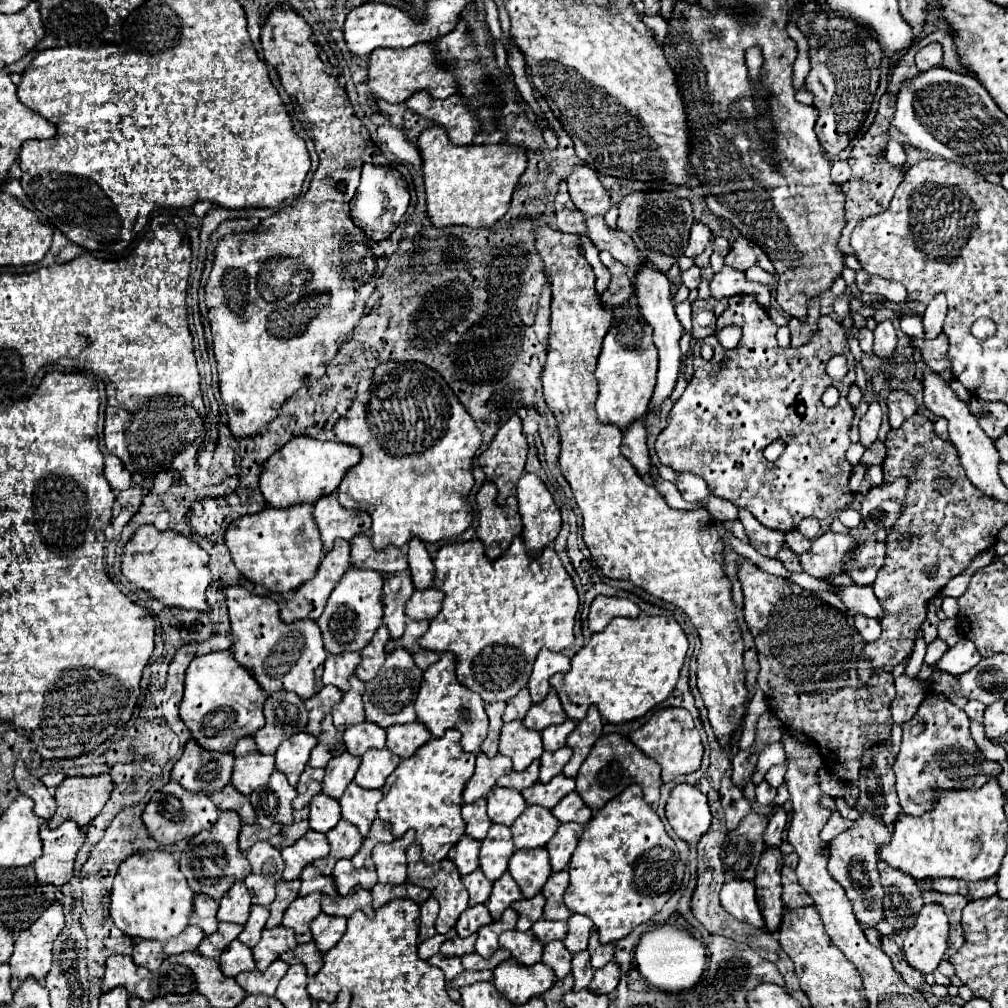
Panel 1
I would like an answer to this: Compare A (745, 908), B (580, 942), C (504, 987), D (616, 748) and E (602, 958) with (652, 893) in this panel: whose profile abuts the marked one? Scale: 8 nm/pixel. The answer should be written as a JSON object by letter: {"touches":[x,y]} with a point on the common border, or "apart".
{"A":"apart","B":{"touches":[587,917]},"C":"apart","D":{"touches":[623,790]},"E":{"touches":[599,940]}}

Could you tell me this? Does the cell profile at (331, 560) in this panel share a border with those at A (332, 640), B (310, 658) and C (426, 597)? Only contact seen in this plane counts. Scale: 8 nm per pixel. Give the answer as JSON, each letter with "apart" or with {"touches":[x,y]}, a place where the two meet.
{"A":{"touches":[332,591]},"B":{"touches":[292,621]},"C":"apart"}

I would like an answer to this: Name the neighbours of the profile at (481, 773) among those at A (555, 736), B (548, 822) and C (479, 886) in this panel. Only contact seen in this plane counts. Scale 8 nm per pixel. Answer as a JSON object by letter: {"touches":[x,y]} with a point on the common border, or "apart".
{"A":"apart","B":"apart","C":"apart"}

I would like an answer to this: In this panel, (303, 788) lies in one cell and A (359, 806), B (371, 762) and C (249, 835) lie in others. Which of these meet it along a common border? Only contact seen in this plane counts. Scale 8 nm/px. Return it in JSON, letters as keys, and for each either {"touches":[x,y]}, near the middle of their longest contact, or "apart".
{"A":"apart","B":"apart","C":"apart"}

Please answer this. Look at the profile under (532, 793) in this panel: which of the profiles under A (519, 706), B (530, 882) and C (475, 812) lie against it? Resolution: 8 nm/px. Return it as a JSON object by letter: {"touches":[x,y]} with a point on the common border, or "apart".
{"A":"apart","B":"apart","C":"apart"}

